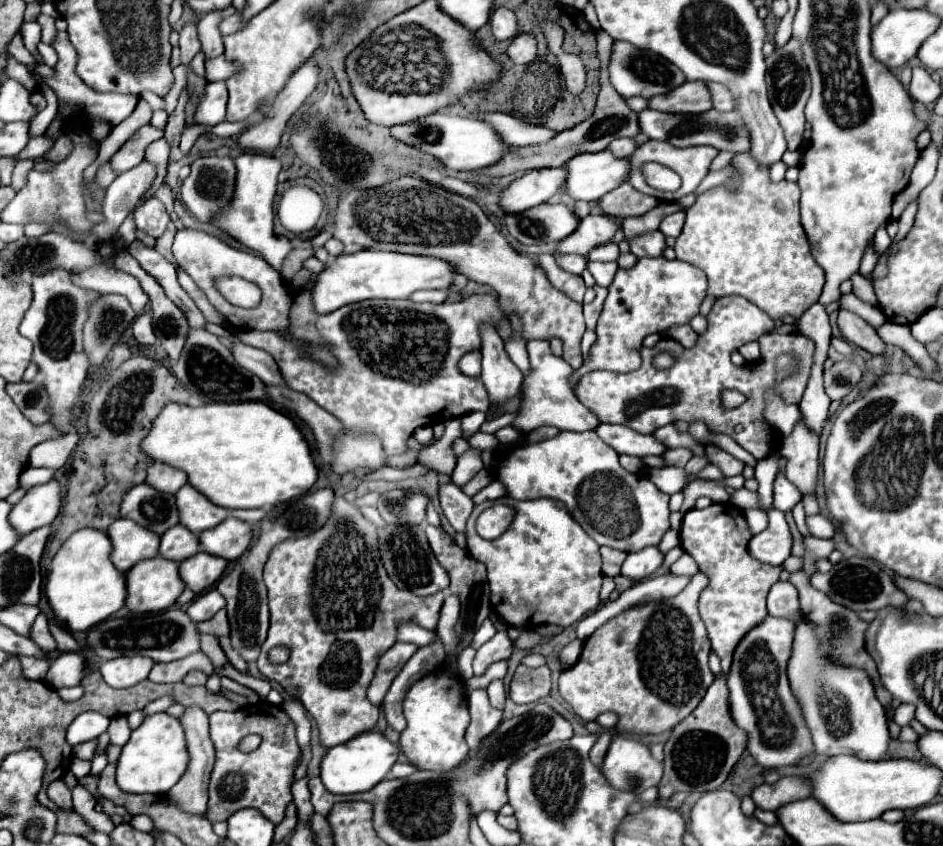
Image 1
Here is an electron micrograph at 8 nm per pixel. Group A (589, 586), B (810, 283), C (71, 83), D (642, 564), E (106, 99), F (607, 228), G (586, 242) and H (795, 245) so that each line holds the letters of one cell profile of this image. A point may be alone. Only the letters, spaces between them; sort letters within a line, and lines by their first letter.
A
B H
C E
D
F G

